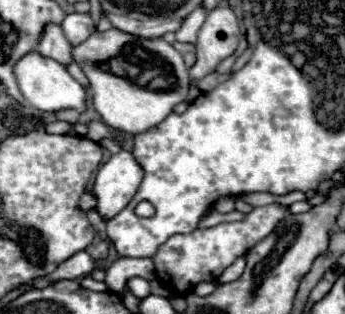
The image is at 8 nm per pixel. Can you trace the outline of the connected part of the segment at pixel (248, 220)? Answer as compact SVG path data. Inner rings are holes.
M267 204L253 208L249 214L243 216L239 222L225 222L217 224L213 228L197 228L189 234L175 234L165 244L159 246L157 254L153 256L157 278L165 284L175 288L179 294L191 292L199 282L217 282L217 278L223 274L227 266L231 266L239 256L245 256L251 246L255 246L259 240L267 238L275 226L285 218L289 212L283 204Z

